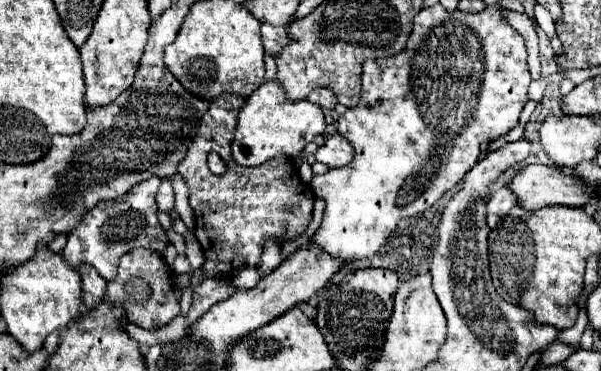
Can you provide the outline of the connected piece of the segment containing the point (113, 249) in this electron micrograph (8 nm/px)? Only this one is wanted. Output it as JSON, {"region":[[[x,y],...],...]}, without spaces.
{"region":[[[151,177],[139,185],[135,185],[129,193],[115,201],[103,201],[97,207],[93,207],[89,213],[85,213],[83,221],[69,233],[67,245],[63,249],[63,259],[71,267],[79,267],[81,263],[93,265],[103,279],[113,279],[117,275],[117,263],[121,261],[121,255],[129,253],[131,249],[145,247],[151,251],[157,251],[157,255],[163,255],[165,247],[169,245],[169,237],[165,229],[161,227],[157,219],[157,187],[161,179]]]}

